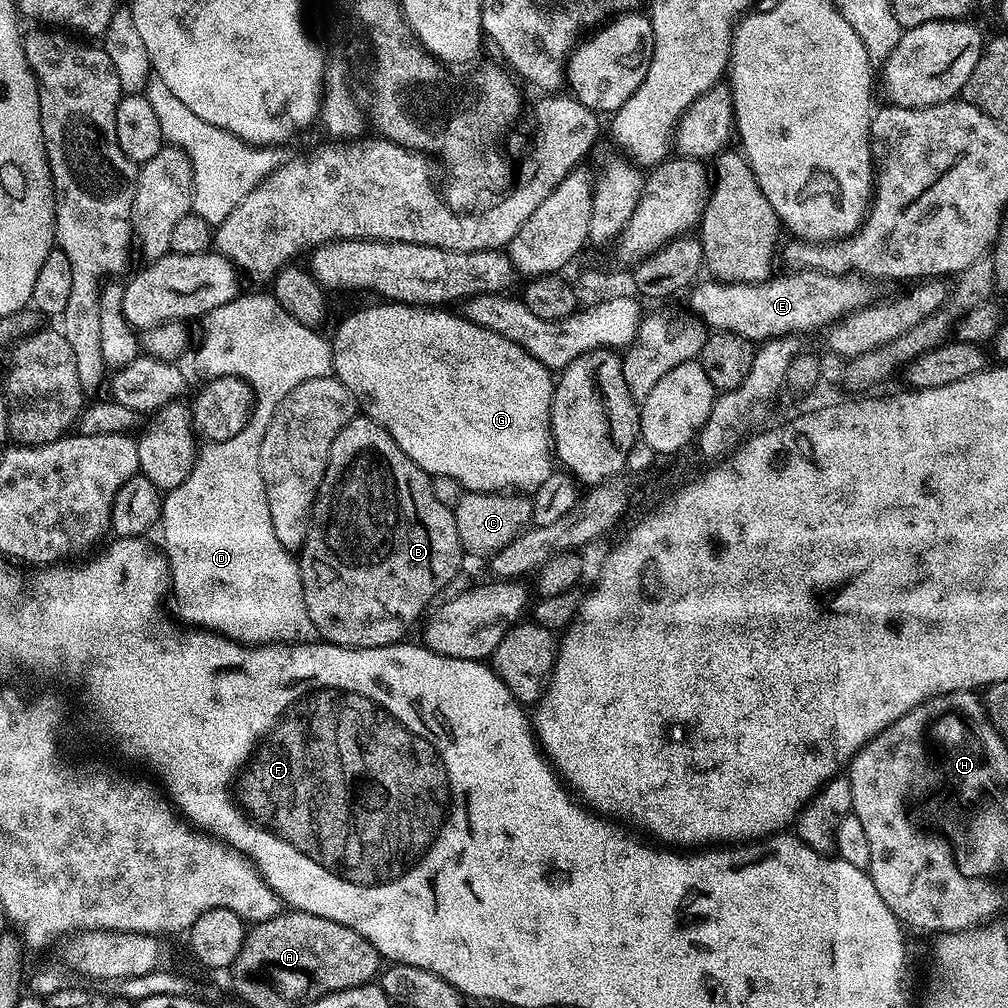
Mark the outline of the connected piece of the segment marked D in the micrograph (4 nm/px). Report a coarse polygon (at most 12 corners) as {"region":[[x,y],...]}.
{"region":[[271,294],[208,313],[209,377],[246,426],[163,497],[182,619],[238,645],[307,644],[297,557],[262,482],[282,398],[332,341]]}

